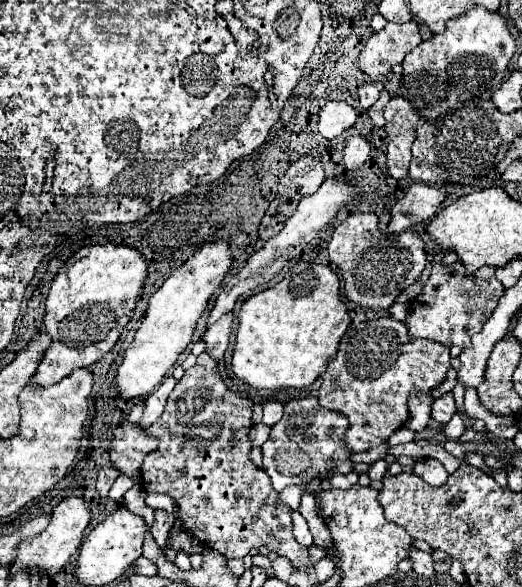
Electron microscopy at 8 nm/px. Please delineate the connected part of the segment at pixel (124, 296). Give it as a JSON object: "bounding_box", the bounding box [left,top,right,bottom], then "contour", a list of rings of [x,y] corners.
{"bounding_box":[29,243,147,389],"contour":[[[105,243],[79,249],[77,255],[59,269],[47,295],[43,325],[53,341],[37,373],[29,379],[29,385],[35,389],[55,385],[75,369],[89,367],[111,351],[133,315],[145,277],[147,263],[133,247]]]}

